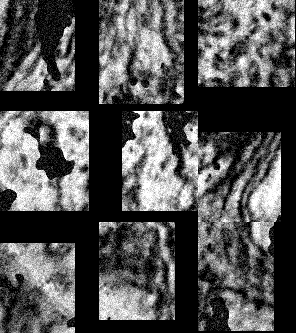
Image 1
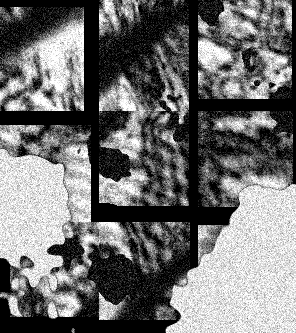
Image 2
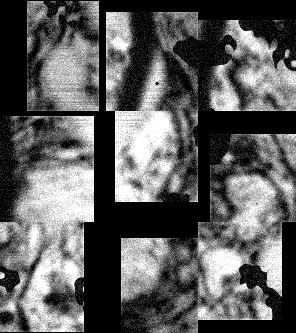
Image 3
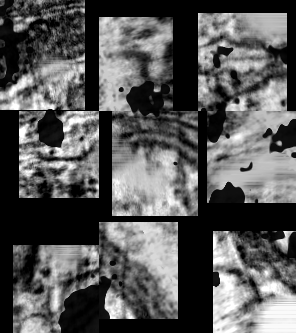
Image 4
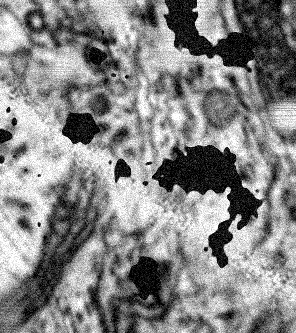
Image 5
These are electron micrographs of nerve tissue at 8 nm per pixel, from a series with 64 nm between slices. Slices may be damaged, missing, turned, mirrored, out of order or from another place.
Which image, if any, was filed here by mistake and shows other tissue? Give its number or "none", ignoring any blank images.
none

